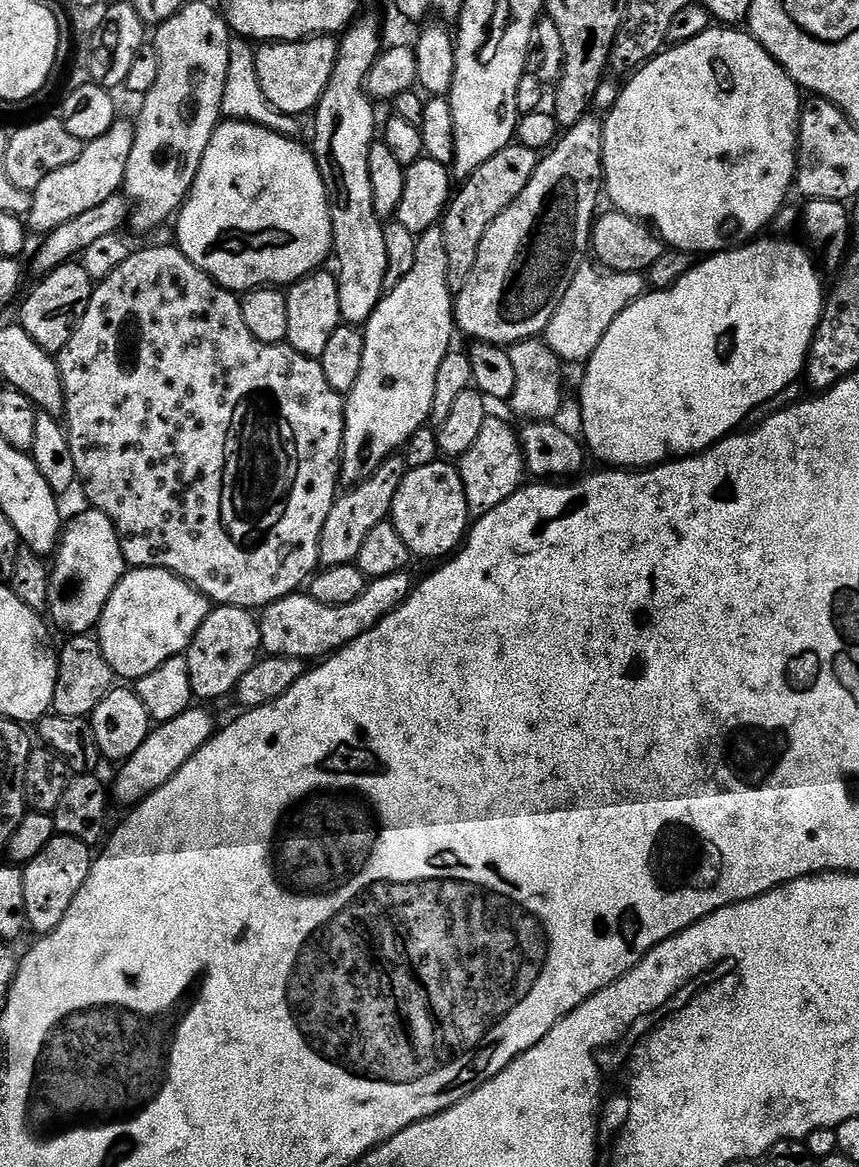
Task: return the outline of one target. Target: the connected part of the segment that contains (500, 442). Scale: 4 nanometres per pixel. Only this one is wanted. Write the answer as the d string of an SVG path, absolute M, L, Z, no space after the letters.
M489 414L482 424L477 441L470 450L459 457L457 468L466 492L469 517L474 520L480 519L494 506L512 497L525 483L526 467L515 427L512 428L496 414Z

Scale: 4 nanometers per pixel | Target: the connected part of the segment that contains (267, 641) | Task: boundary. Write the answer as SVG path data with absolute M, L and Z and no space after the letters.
M407 571L386 574L377 580L369 579L362 594L354 602L346 602L341 608L331 608L322 602L314 602L307 594L293 594L274 601L263 609L260 621L260 647L269 656L289 656L311 661L311 656L324 658L338 652L362 634L366 634L380 620L403 604L414 587L414 580Z

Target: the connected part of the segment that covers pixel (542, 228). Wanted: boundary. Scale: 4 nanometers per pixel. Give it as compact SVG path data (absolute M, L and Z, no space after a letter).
M585 114L574 126L565 129L565 132L547 149L548 157L541 159L536 165L536 169L532 172L530 182L526 182L526 190L522 190L522 194L518 194L518 198L514 198L514 202L510 202L510 206L506 206L506 210L502 210L502 214L498 214L498 218L494 218L494 222L486 230L486 234L482 234L482 242L476 251L474 258L474 266L463 277L464 285L457 291L454 296L454 324L457 329L460 328L469 336L469 341L479 342L482 344L498 344L501 346L511 346L517 344L519 340L531 340L539 337L547 328L550 318L554 314L554 310L558 306L558 302L566 290L569 288L569 282L579 267L583 259L582 253L587 253L591 243L592 226L595 223L595 217L598 212L598 196L602 194L603 189L603 167L604 167L604 128L603 121L592 114Z

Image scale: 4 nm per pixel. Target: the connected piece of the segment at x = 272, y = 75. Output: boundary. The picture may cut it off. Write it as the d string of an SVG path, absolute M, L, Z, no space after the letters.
M332 34L314 36L307 40L265 43L256 53L262 94L266 94L268 101L288 116L300 118L303 112L311 113L330 82L337 47L337 37Z

